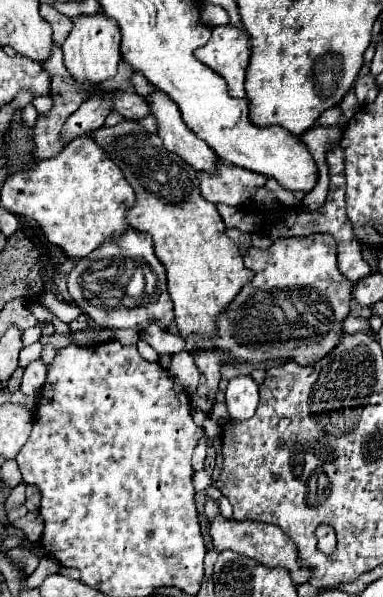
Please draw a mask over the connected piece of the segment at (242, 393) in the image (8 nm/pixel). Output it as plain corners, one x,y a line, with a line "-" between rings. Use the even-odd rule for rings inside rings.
233,377
227,385
225,395
231,419
245,421
253,417
259,403
259,393
257,393
257,383
251,377

